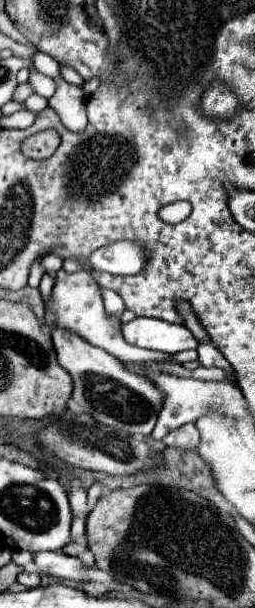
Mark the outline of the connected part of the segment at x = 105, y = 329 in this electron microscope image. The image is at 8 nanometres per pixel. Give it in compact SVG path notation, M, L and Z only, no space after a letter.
M63 269L57 271L53 295L51 295L51 311L45 315L45 323L49 327L61 325L65 329L75 331L85 341L105 349L111 355L115 355L119 361L131 361L131 363L159 361L159 363L163 363L163 359L167 359L165 353L157 353L157 351L149 351L149 349L141 349L141 347L133 347L133 345L125 343L125 339L119 331L119 323L105 313L99 285L93 281L93 275L87 271L77 271L77 273L67 273Z

